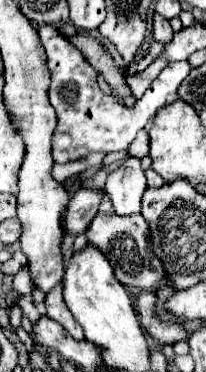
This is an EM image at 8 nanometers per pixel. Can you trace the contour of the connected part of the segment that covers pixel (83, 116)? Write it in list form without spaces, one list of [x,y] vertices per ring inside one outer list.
[[[42,25],[38,29],[40,41],[48,55],[48,71],[52,75],[50,83],[50,103],[56,109],[58,125],[56,133],[52,135],[52,157],[56,163],[70,163],[88,157],[94,151],[100,151],[104,155],[112,151],[124,151],[134,141],[136,133],[142,127],[148,127],[152,117],[156,115],[158,107],[164,107],[168,103],[168,95],[176,93],[184,77],[190,73],[188,61],[178,61],[162,69],[162,73],[152,81],[144,97],[128,109],[126,105],[120,105],[116,97],[104,95],[98,87],[96,71],[84,61],[84,55],[64,37],[60,31],[52,25]]]

